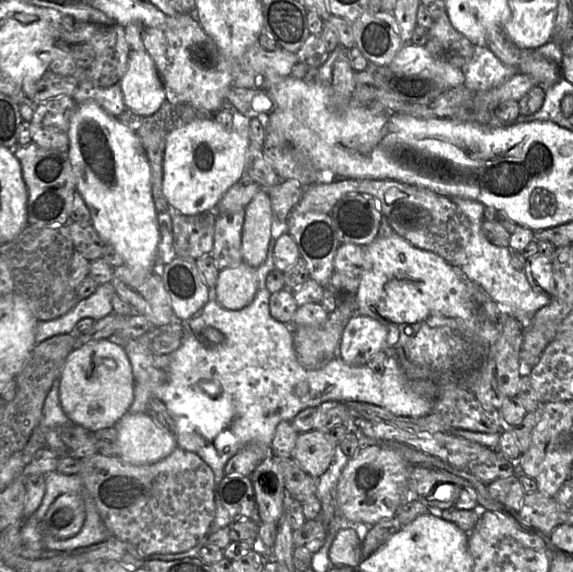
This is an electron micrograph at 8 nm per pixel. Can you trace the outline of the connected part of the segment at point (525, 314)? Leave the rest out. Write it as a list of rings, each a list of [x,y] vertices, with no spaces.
[[[451,198],[469,220],[471,236],[466,250],[466,261],[457,269],[462,276],[483,288],[500,306],[503,316],[514,316],[525,325],[530,323],[533,315],[550,303],[545,293],[536,292],[530,285],[524,271],[516,270],[511,264],[508,247],[495,246],[484,236],[482,222],[485,206],[478,201],[462,198]]]

